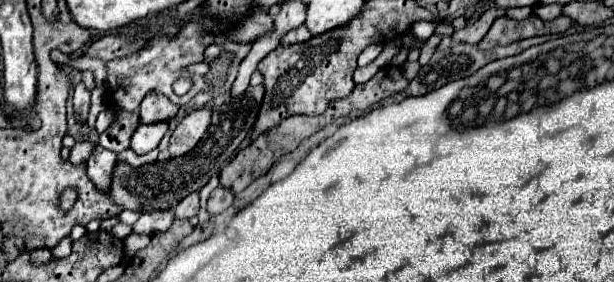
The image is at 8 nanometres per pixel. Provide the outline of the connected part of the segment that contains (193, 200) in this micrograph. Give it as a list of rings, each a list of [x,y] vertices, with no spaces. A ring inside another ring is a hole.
[[[198,192],[188,194],[188,196],[174,208],[176,218],[186,218],[186,220],[192,218],[192,216],[196,216],[198,210],[200,210],[200,194],[198,194]]]

